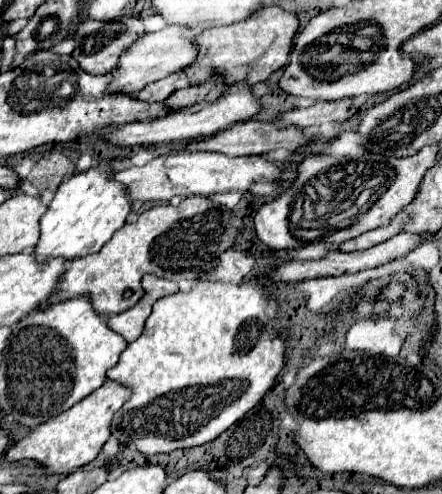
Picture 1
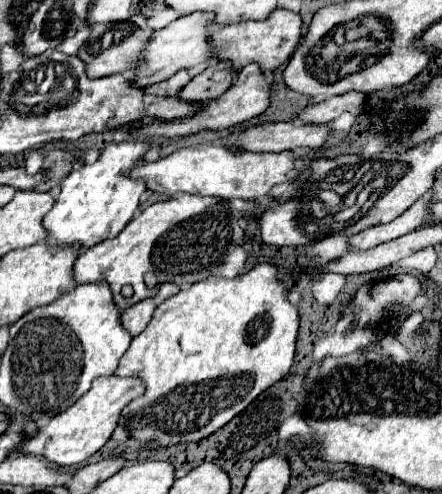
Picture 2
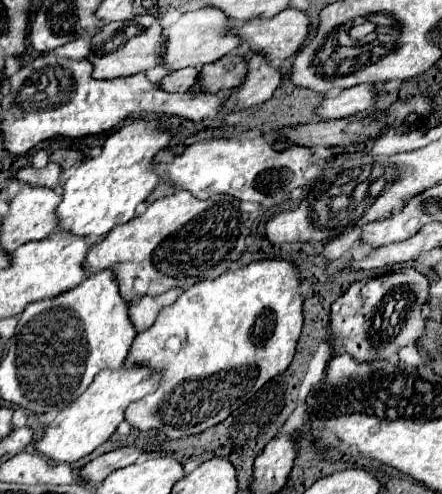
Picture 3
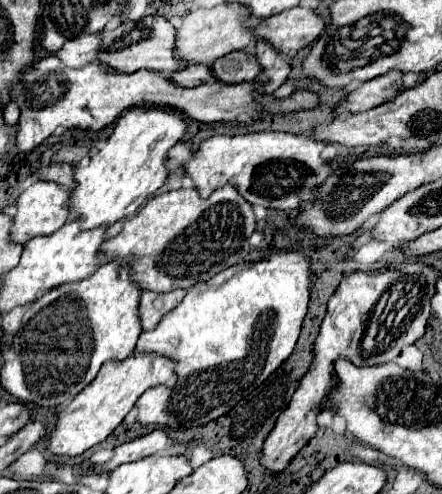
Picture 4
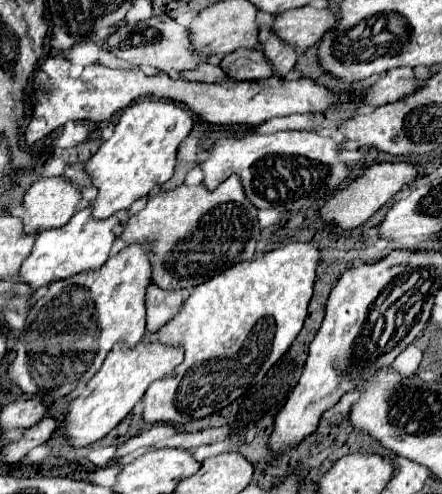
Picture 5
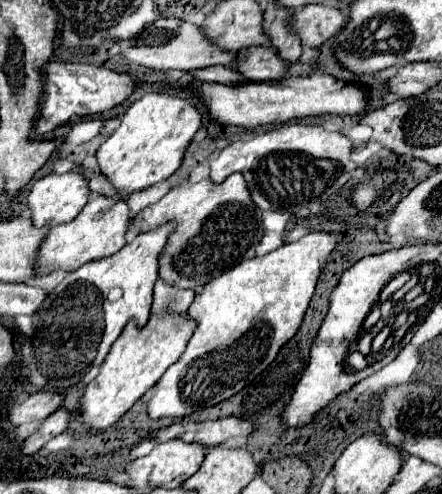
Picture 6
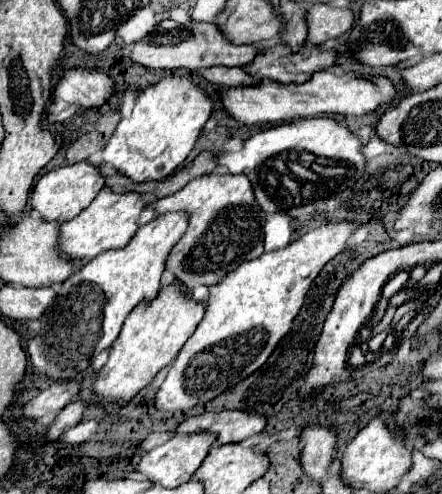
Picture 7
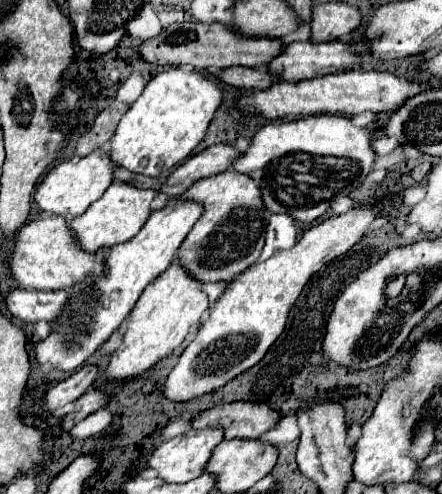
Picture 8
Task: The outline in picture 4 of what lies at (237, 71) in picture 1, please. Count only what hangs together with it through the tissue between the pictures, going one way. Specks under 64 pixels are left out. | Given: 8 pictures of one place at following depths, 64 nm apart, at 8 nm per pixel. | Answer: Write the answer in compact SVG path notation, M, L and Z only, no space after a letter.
M296 6L266 18L266 26L254 28L254 36L268 40L284 54L296 54L314 44L324 28L326 22L316 10Z

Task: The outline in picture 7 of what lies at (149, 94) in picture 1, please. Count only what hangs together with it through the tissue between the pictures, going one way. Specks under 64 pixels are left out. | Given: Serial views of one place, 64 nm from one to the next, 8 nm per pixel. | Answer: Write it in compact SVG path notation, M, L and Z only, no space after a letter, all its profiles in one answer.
M214 66L202 72L202 76L218 86L228 86L228 88L240 88L240 86L248 86L248 84L256 84L256 80L252 76L248 76L248 72L244 72L244 68L240 66L232 66L232 68L224 68L224 66Z

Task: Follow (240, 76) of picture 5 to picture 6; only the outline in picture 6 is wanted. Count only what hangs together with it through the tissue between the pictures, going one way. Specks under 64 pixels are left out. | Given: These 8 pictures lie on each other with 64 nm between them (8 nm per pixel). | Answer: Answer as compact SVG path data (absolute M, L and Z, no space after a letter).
M252 46L238 52L238 62L232 64L232 68L250 82L268 82L284 78L290 70L290 64L284 64L274 48Z

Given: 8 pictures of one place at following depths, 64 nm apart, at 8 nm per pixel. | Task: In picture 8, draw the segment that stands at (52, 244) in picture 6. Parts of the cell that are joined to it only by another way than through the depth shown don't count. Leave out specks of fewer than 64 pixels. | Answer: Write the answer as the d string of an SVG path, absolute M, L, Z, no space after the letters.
M112 182L112 186L104 192L102 198L98 198L92 206L88 206L88 210L84 214L70 220L70 228L74 230L74 236L80 242L80 246L88 252L96 252L102 246L108 248L114 244L122 244L140 232L142 224L152 214L150 204L158 194L160 192L156 192L152 188L146 190L146 188L128 184L128 182Z

